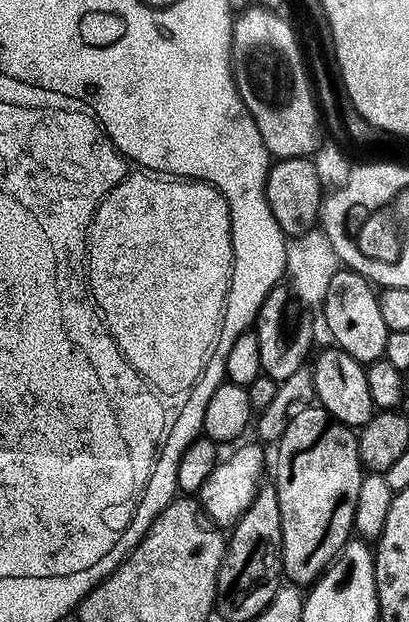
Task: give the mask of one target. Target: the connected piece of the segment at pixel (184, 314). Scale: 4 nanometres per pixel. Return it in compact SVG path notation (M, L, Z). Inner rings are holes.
M131 163L125 165L123 170L119 170L119 179L99 195L99 199L119 199L119 215L111 215L110 218L102 218L102 223L96 227L93 237L92 256L92 282L95 292L98 292L98 299L102 300L103 307L109 309L111 326L115 335L119 337L119 342L127 350L127 355L131 357L132 369L135 373L143 375L148 384L151 383L159 391L164 391L167 395L179 395L182 391L187 391L203 375L203 370L207 367L207 358L211 355L211 350L215 347L215 338L220 338L221 324L223 323L223 308L227 305L227 291L233 289L233 263L237 257L229 253L229 245L235 249L235 221L233 221L233 206L227 203L221 195L214 189L209 189L209 185L198 183L191 179L191 175L165 175L157 173L157 169L145 165L145 163Z

